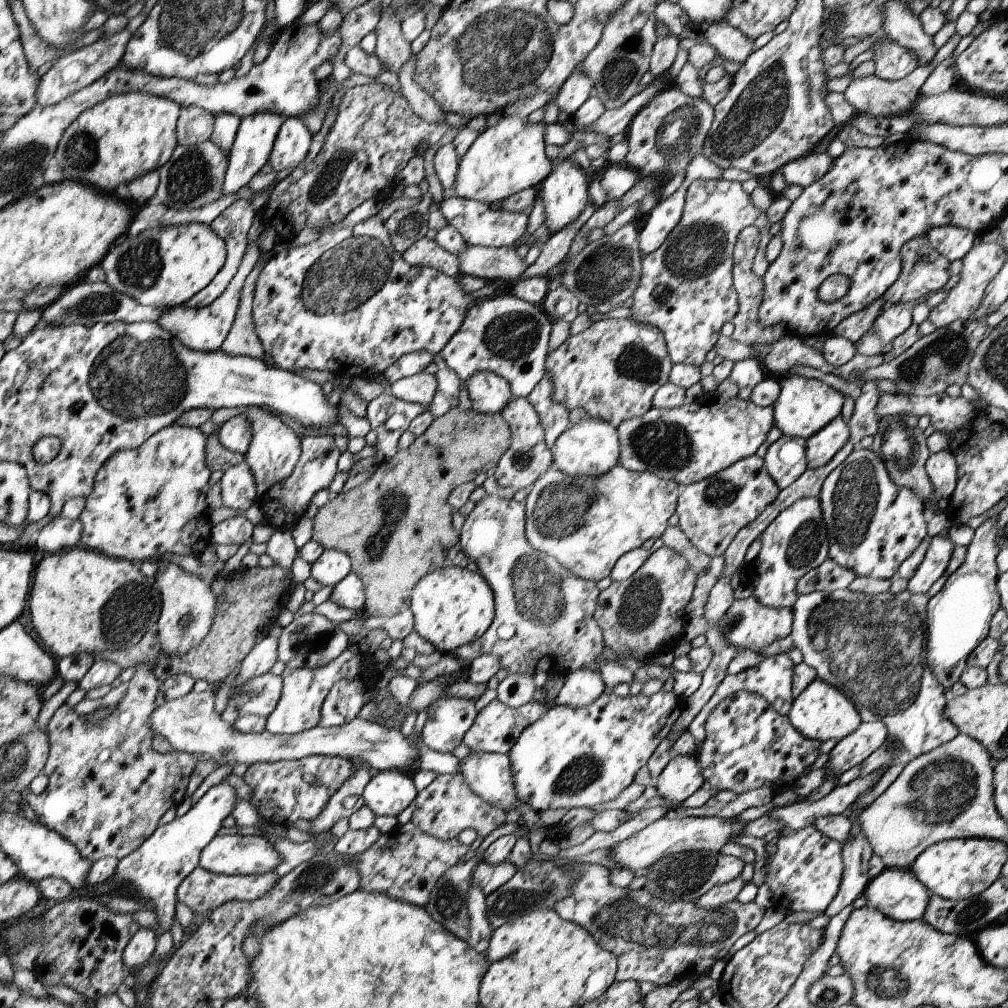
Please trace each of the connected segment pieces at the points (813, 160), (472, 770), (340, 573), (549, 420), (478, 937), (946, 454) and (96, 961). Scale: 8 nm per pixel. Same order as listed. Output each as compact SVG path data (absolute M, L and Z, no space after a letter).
M810 153L805 157L786 163L779 172L787 186L798 185L804 188L820 180L832 166L834 159L827 153Z
M471 751L459 762L459 773L489 805L509 812L511 806L522 803L516 796L509 754Z
M324 549L316 562L311 564L311 576L320 584L334 586L352 571L351 557L336 549Z
M545 374L527 396L544 427L545 443L550 450L555 445L555 440L572 425L568 419L569 410L553 400L551 388L551 380Z
M471 884L467 900L469 914L469 931L465 941L479 953L486 954L493 930L487 917L485 894Z
M948 449L941 450L935 455L930 454L925 467L938 500L950 499L957 485L955 456Z
M74 897L70 898L70 900L64 899L63 901L57 902L52 908L42 915L41 922L45 925L45 927L43 928L43 937L41 938L41 942L38 942L36 948L34 973L36 974L36 978L38 978L44 987L52 986L54 984L68 986L68 988L72 988L72 990L83 994L83 996L89 998L90 1000L94 1000L95 1004L98 996L116 993L124 975L123 950L129 943L131 935L133 935L140 927L129 914L118 914L109 911L106 907L103 907L99 902L97 903L93 899L88 899L86 897Z

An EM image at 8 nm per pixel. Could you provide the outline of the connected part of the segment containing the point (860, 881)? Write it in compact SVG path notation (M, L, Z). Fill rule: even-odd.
M858 808L848 817L852 818L853 823L842 847L843 875L838 894L825 910L826 916L830 918L851 905L856 898L863 896L863 890L871 881L868 877L868 860L872 858L874 851L859 823L863 810Z

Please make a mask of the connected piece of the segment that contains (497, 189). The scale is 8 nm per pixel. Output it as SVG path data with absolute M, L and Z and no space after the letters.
M501 114L498 124L486 130L486 117L480 117L474 123L479 135L469 151L459 161L455 176L455 196L462 199L474 199L490 206L530 187L539 187L551 174L553 162L548 159L544 148L544 122L528 124L527 118L512 118Z

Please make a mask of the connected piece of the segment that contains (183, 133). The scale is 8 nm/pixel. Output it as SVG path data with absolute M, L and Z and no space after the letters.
M184 107L179 118L179 143L193 145L211 138L215 116L200 107Z

